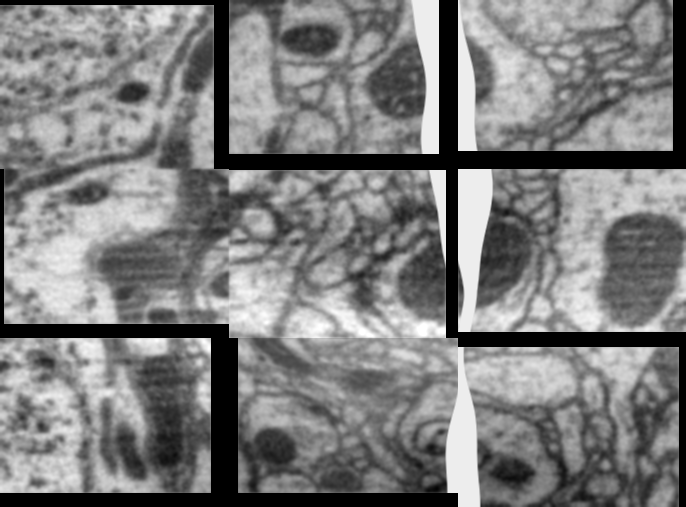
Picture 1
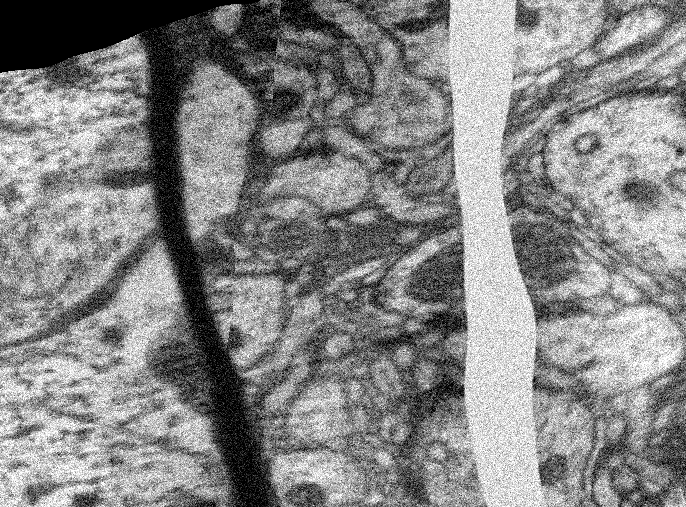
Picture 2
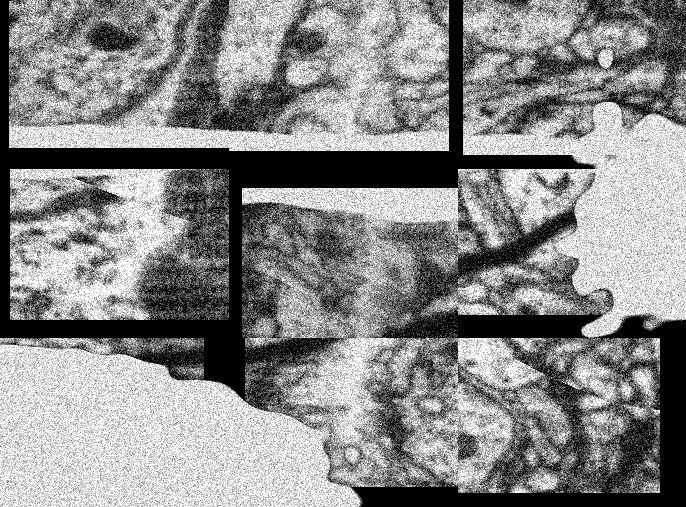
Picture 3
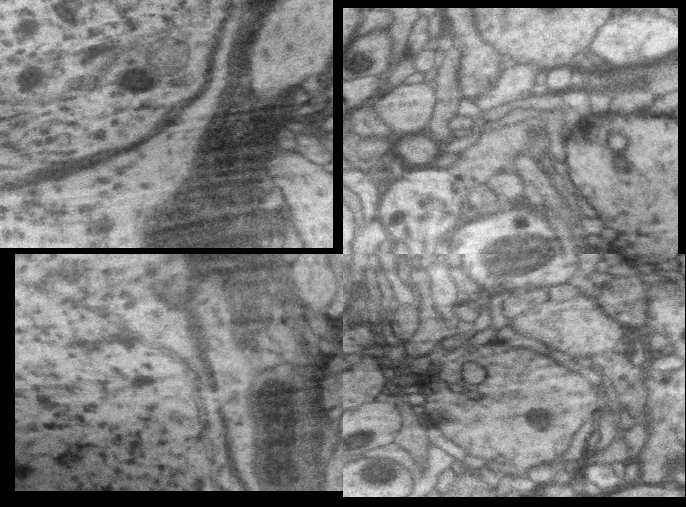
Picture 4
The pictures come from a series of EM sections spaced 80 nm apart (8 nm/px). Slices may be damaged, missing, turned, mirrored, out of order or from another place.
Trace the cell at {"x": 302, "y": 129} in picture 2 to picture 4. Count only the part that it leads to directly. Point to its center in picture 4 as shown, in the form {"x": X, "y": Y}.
{"x": 357, "y": 91}

